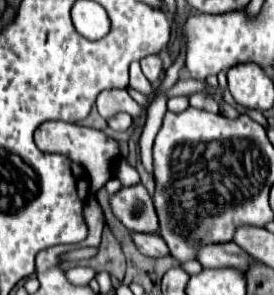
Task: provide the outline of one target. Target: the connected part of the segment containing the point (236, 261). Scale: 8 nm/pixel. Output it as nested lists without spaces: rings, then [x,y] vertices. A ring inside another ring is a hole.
[[[230,241],[230,243],[208,243],[208,245],[198,249],[196,259],[200,261],[202,267],[212,267],[212,269],[236,267],[240,271],[246,271],[248,263],[252,261],[252,257],[246,251],[242,251],[234,241]]]

